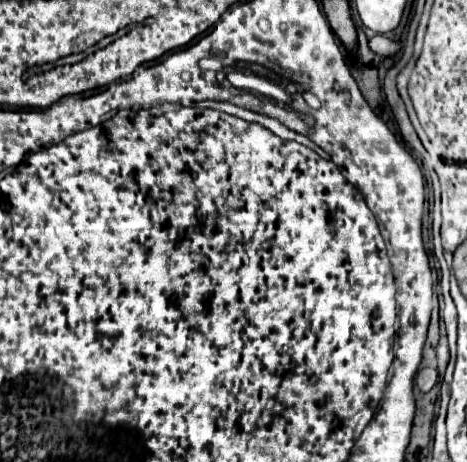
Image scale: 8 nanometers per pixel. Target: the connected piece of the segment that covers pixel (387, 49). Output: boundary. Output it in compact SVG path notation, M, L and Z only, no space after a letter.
M376 34L376 36L370 40L370 50L376 52L378 56L382 56L382 58L394 56L396 52L400 52L400 48L402 48L400 42L390 40L390 38L386 38L386 36L380 36L380 34Z

